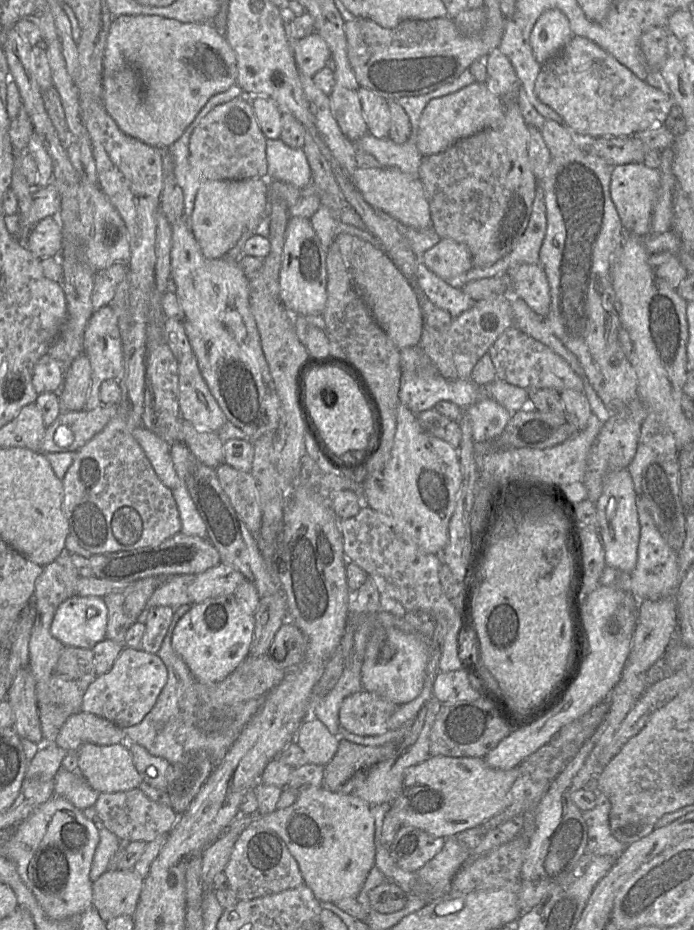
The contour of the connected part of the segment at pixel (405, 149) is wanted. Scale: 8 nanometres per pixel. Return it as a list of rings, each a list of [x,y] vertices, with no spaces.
[[[368,132],[353,143],[359,152],[372,155],[380,166],[418,176],[424,156],[417,149],[417,135],[411,134],[405,143],[397,144],[389,137],[377,138]]]

